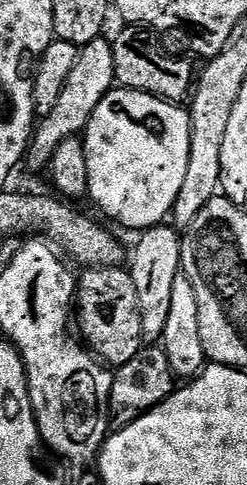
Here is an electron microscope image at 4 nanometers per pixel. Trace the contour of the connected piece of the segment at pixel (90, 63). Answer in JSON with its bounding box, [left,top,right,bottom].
[27,38,117,168]

